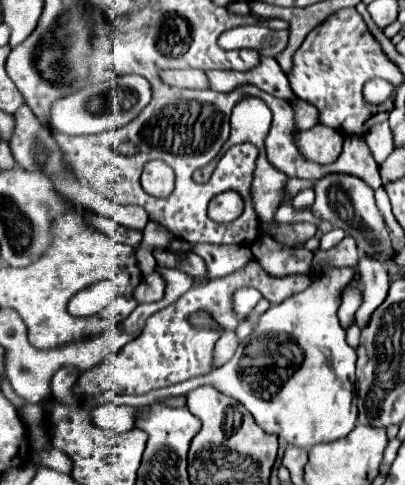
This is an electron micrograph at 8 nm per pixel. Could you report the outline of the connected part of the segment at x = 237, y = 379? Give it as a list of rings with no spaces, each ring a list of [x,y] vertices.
[[[330,268],[312,272],[312,284],[292,298],[286,298],[278,306],[270,306],[262,316],[258,326],[244,338],[230,362],[212,370],[208,374],[190,378],[188,382],[162,388],[144,396],[116,396],[116,404],[128,406],[146,406],[158,398],[188,394],[200,386],[212,386],[222,390],[222,394],[236,398],[244,404],[244,408],[254,416],[256,424],[266,432],[274,434],[284,440],[288,446],[298,446],[310,450],[316,444],[334,442],[354,428],[358,410],[356,410],[356,394],[354,394],[354,364],[356,364],[356,350],[346,344],[346,332],[342,330],[336,310],[340,306],[340,292],[342,288],[354,278],[356,268]]]

